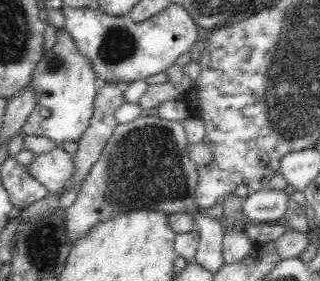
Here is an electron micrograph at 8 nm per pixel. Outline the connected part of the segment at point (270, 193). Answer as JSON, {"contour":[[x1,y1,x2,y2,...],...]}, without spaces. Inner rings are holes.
{"contour":[[264,188,242,199,242,214,256,223,276,222,286,214,290,199,285,190]]}

